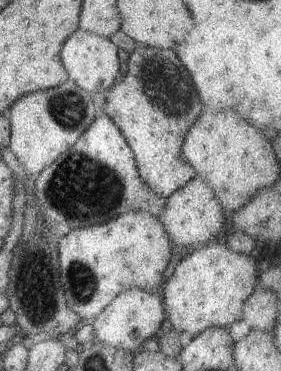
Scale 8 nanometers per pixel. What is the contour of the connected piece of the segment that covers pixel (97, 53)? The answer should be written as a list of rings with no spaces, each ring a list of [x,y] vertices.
[[[77,28],[63,42],[59,58],[63,68],[67,71],[68,78],[89,94],[95,92],[105,94],[110,89],[110,86],[119,79],[117,47],[107,37]]]

